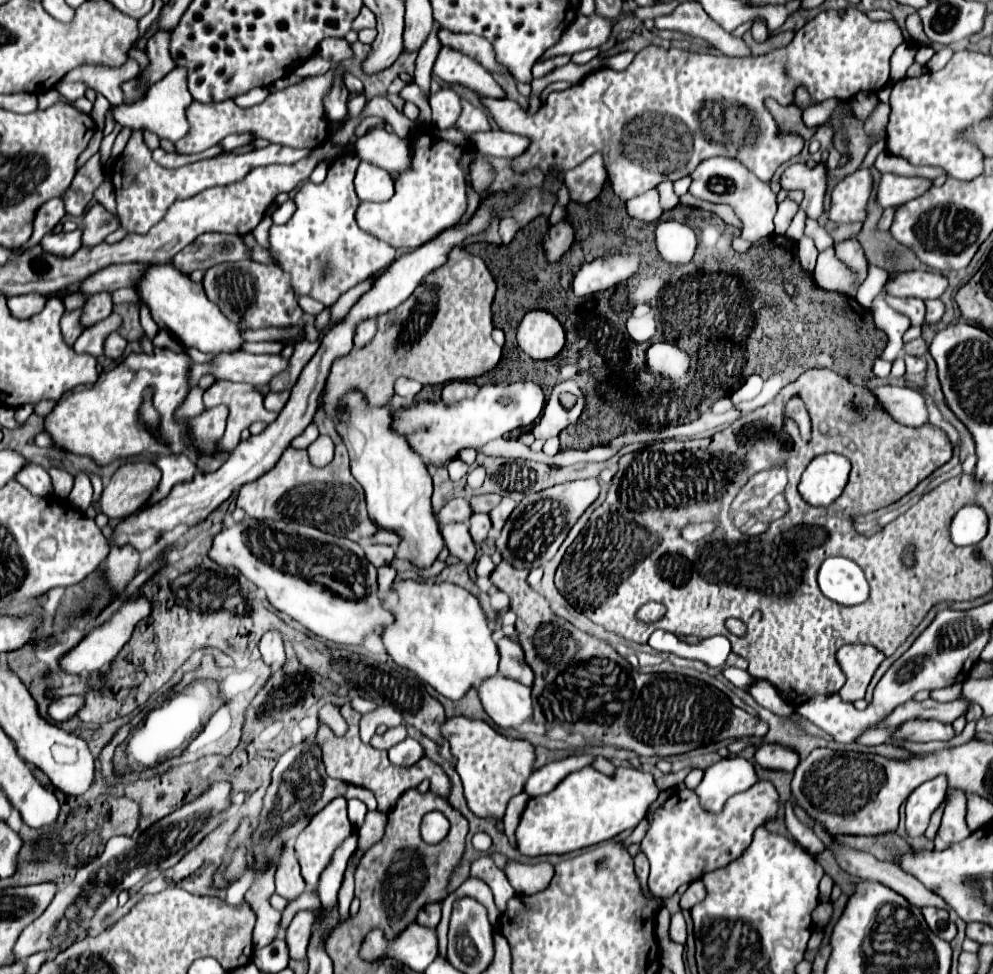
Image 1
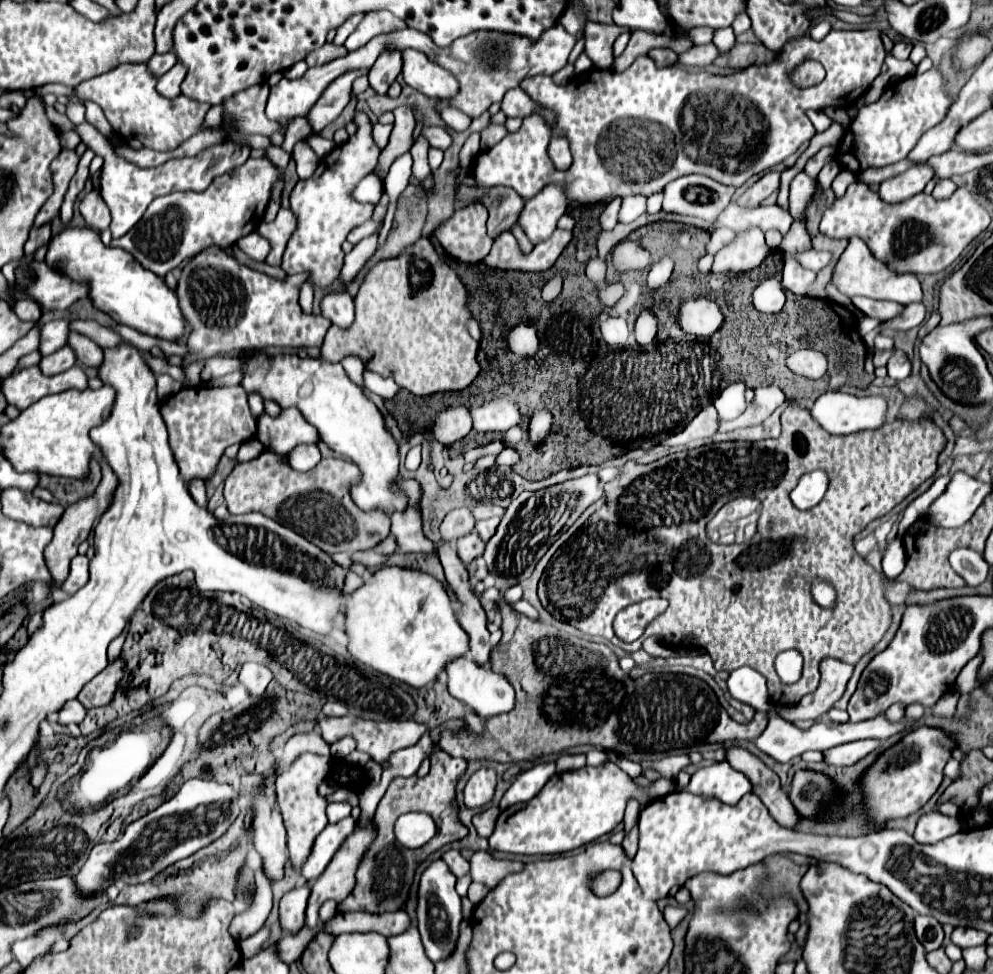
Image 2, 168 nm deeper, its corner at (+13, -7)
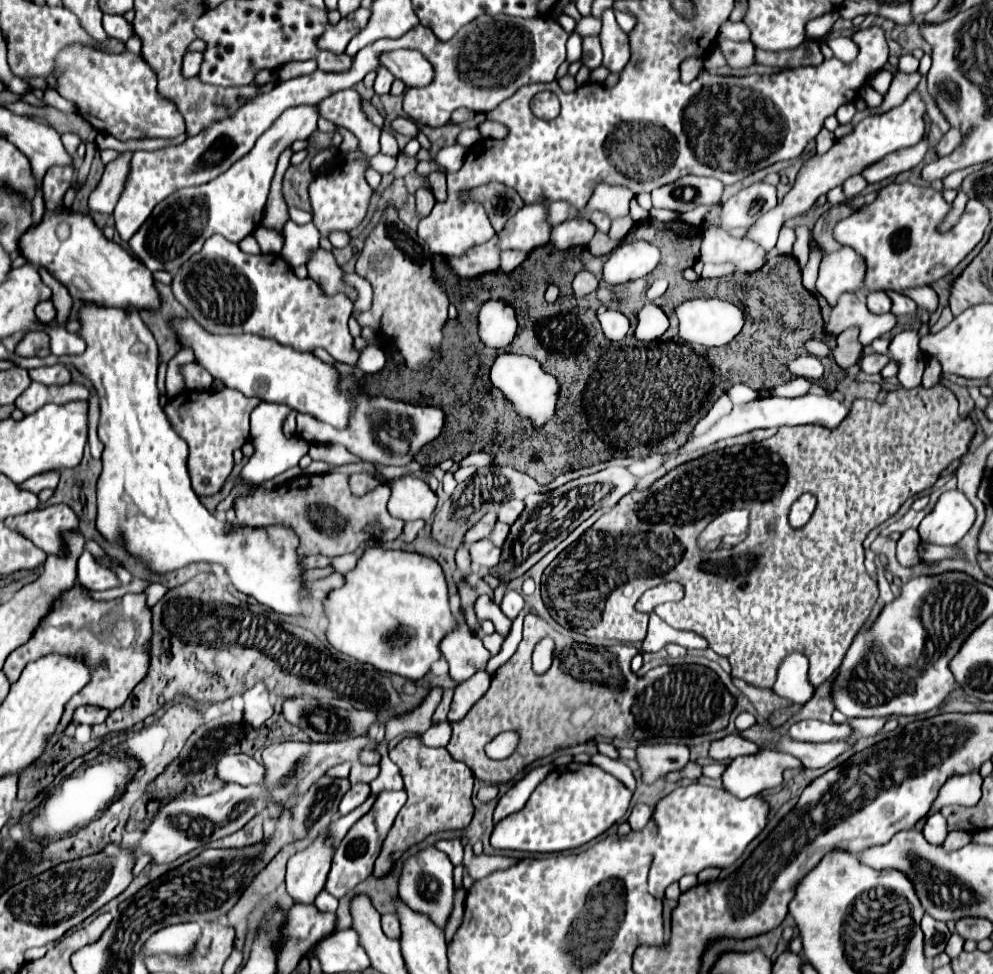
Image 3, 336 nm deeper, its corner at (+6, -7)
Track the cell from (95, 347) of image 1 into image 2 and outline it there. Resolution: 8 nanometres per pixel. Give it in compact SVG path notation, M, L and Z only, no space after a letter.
M63 347L63 349L59 349L59 351L55 351L53 355L49 355L49 357L43 357L41 359L41 363L39 363L39 369L41 369L41 373L47 373L47 377L51 377L51 375L57 375L57 373L63 373L65 369L69 369L69 367L73 367L75 365L75 353L71 351L71 347Z

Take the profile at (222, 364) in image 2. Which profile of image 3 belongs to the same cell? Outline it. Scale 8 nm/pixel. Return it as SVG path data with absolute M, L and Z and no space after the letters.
M198 363L184 367L184 379L188 389L210 389L212 385L212 375Z

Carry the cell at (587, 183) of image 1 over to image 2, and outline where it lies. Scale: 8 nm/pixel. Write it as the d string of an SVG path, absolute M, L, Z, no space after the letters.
M547 185L535 197L525 201L525 207L517 217L517 225L523 229L527 239L537 245L557 229L557 221L565 213L567 205L569 199L565 197L563 187Z

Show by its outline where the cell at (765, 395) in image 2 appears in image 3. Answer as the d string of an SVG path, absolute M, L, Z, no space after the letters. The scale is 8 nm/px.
M798 377L798 379L790 381L790 383L784 383L784 385L778 385L778 387L774 387L770 393L772 393L774 397L798 397L798 395L804 395L804 393L808 393L810 385L812 385L812 383L810 383L808 379L802 379L802 377Z

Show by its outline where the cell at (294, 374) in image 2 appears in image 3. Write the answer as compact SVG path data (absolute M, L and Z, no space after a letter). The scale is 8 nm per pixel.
M192 317L186 321L174 321L174 331L178 333L182 345L190 345L196 353L196 361L204 365L214 379L222 379L228 387L242 391L248 397L258 397L260 401L284 403L298 413L308 413L322 423L336 429L346 429L354 413L354 399L340 391L340 371L314 357L312 353L296 351L274 339L264 339L256 335L210 335Z

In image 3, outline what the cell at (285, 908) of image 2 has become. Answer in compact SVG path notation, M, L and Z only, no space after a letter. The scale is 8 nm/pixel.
M320 835L308 849L290 857L286 873L288 895L296 903L312 905L318 893L324 889L330 863L332 863L332 849L324 845L324 835Z

